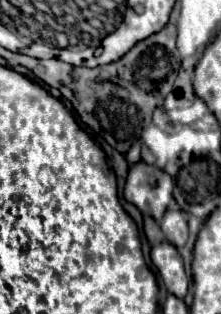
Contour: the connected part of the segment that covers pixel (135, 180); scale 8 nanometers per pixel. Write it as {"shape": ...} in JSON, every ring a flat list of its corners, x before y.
{"shape":[[137,162,129,170,123,196,135,204,141,214,153,216,159,222,169,204,173,204,173,180,157,166]]}

